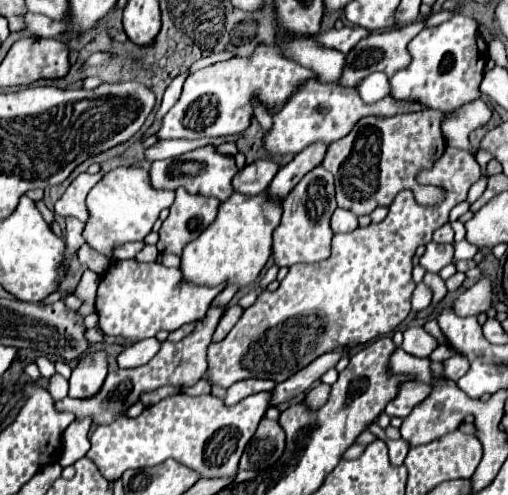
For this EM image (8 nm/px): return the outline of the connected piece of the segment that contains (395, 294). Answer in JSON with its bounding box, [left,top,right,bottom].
[207,146,481,388]

